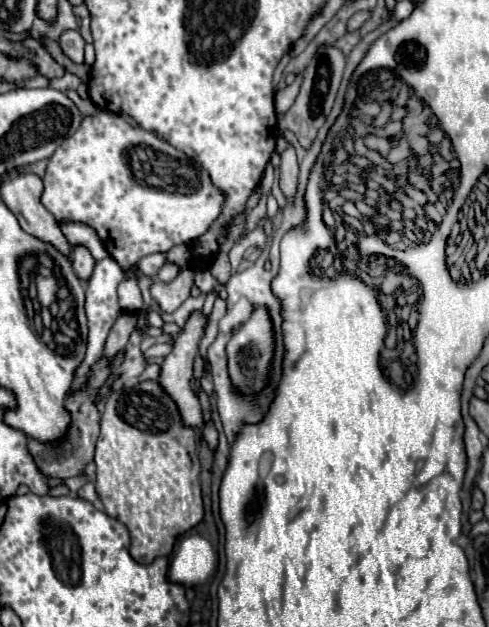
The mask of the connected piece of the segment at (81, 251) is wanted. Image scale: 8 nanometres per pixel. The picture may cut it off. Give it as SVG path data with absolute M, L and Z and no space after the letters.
M76 246L74 252L72 252L72 264L74 264L74 270L76 270L78 278L80 278L82 282L86 282L86 280L92 276L92 270L94 270L96 260L92 258L92 254L90 254L86 248Z

